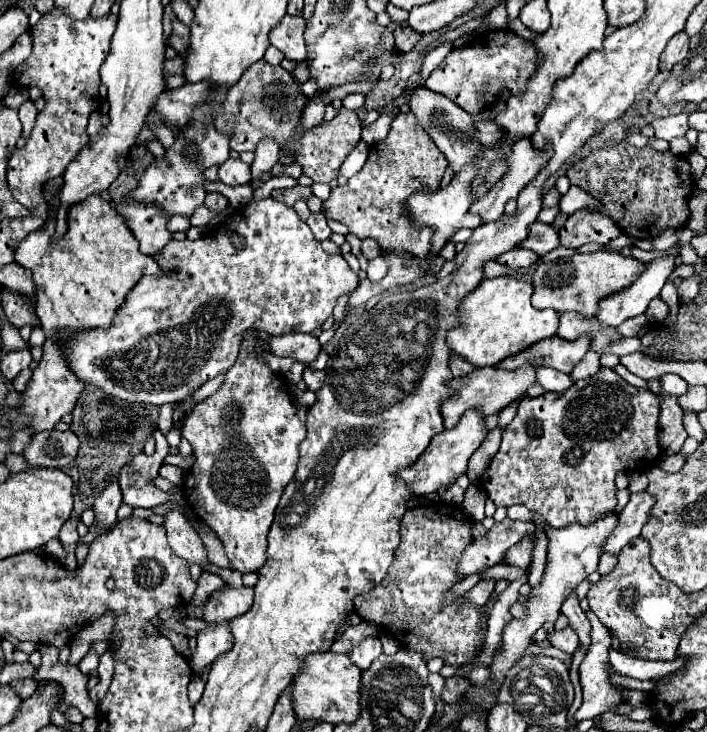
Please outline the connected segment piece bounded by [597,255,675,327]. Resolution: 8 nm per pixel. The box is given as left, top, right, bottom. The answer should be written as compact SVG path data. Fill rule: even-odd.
M673 255L651 261L643 277L637 277L637 281L629 289L623 289L621 293L603 299L599 303L599 315L597 315L599 323L619 327L625 319L645 313L649 301L661 293L667 277L675 269L673 261L675 261Z

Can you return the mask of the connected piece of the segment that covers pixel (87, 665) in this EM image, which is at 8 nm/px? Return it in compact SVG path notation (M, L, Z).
M89 649L87 655L85 655L85 657L81 659L81 663L79 663L79 669L81 669L83 673L89 673L89 671L97 669L97 665L99 665L99 655L97 655L95 649Z

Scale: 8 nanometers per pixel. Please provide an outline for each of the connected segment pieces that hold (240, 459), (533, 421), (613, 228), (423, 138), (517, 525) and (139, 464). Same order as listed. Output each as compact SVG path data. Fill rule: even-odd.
M245 331L239 357L225 373L223 385L205 401L197 403L183 423L183 437L191 443L195 465L185 475L185 495L201 519L217 533L233 569L241 573L257 571L265 561L267 533L275 517L275 509L287 483L295 477L299 461L299 445L305 439L305 423L297 417L297 407L287 393L283 377L271 371L263 359L263 347L257 331Z
M601 367L597 371L597 375L593 377L587 377L587 379L581 379L577 381L571 389L563 391L563 393L543 393L539 397L523 397L517 405L517 415L515 419L509 423L509 427L503 431L501 435L501 449L497 451L497 455L491 459L487 471L483 473L479 485L481 489L487 493L487 497L497 505L497 507L511 507L511 505L525 505L529 511L541 515L545 519L545 523L553 529L559 529L559 527L565 527L565 525L571 525L571 523L581 523L581 525L589 525L593 523L599 515L603 513L611 513L615 511L615 505L617 505L617 487L615 487L615 475L619 471L635 471L641 469L645 465L645 471L649 471L657 459L661 457L661 447L659 447L659 403L657 403L657 395L651 393L651 391L643 391L643 389L637 389L633 385L629 385L627 381L623 381L613 369L607 369L607 367Z
M575 211L559 229L561 243L571 249L577 249L585 243L609 245L619 233L621 229L611 217L589 211Z
M413 113L397 115L385 141L375 143L369 151L365 167L349 179L345 187L331 189L331 197L323 203L327 219L341 221L359 239L375 239L381 249L407 251L415 257L429 257L433 229L415 225L405 203L417 191L437 191L447 169L447 159L437 145L417 125Z
M505 519L501 523L495 523L493 529L489 529L485 539L475 539L463 553L459 563L459 573L471 575L479 571L483 565L497 565L503 561L509 547L519 543L523 537L535 539L535 523L529 521L513 521Z
M155 429L153 437L157 441L155 455L139 453L131 459L131 463L127 463L121 469L119 485L121 485L123 501L131 507L157 507L165 501L178 502L178 504L184 505L186 499L180 492L159 491L153 485L153 479L157 477L157 471L163 463L163 457L169 455L169 443L167 443L165 435L159 429Z

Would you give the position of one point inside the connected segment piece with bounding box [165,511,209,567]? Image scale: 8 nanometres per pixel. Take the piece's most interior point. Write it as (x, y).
(184, 541)

